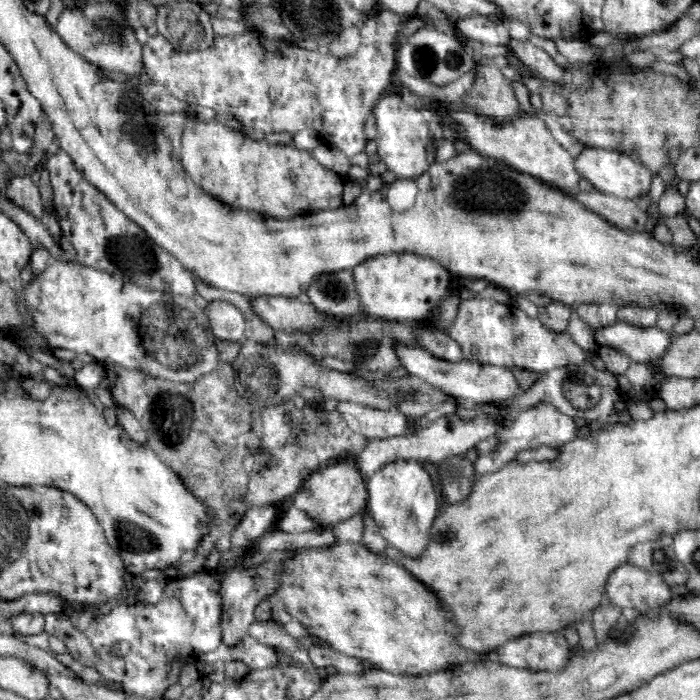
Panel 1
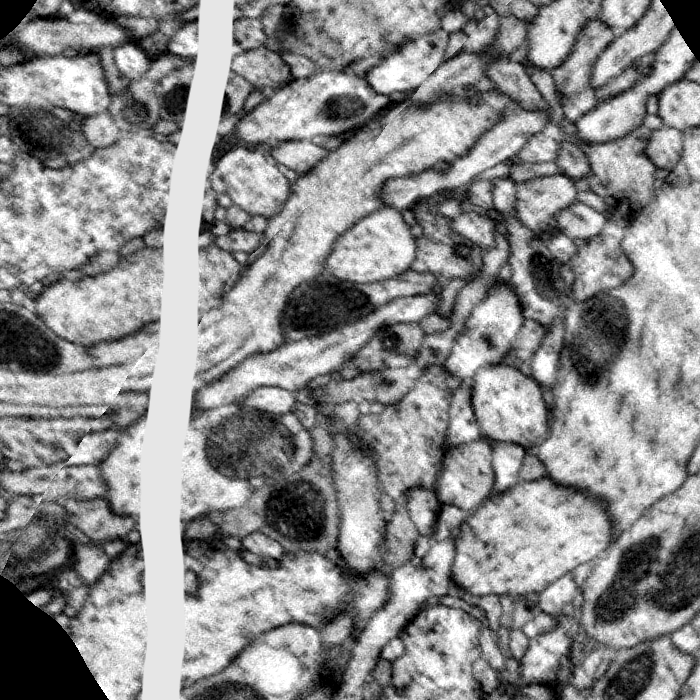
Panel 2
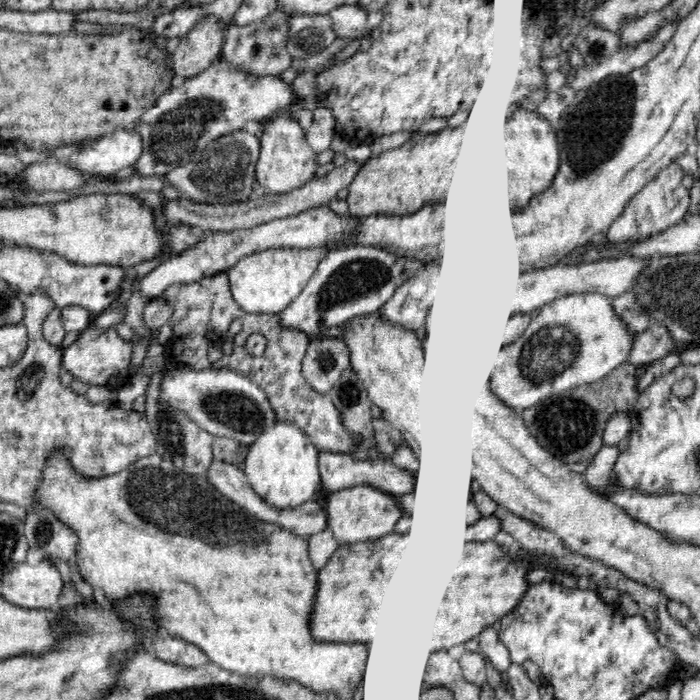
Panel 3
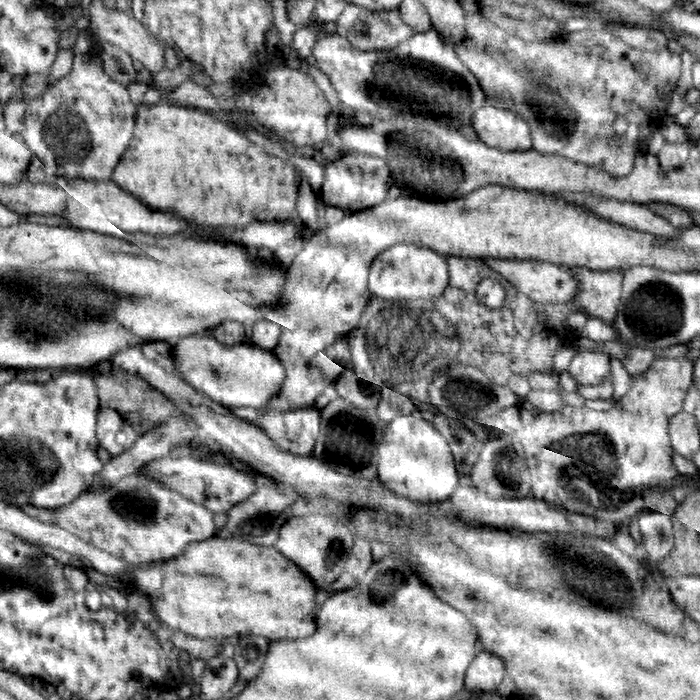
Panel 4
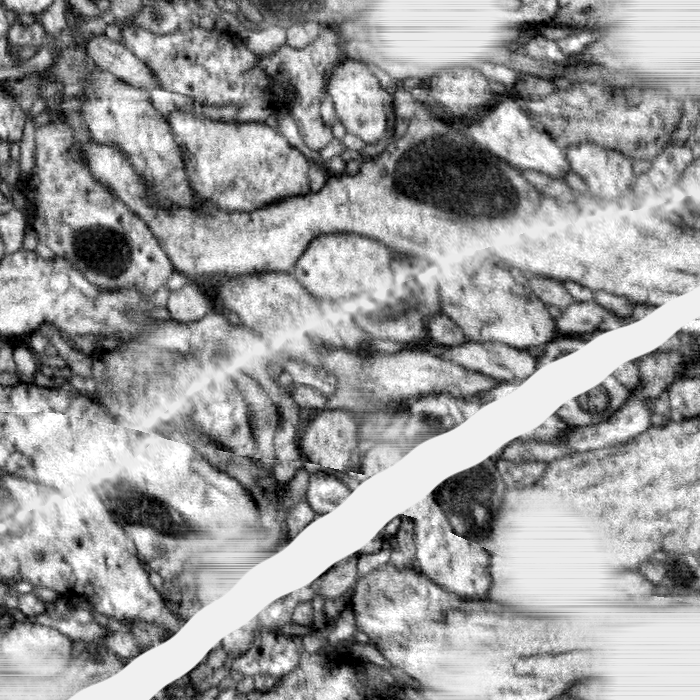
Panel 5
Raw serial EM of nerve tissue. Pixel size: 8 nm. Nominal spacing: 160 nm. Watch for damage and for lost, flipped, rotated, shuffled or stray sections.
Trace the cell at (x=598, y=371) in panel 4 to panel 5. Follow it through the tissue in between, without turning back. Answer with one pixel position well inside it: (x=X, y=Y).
(x=485, y=301)

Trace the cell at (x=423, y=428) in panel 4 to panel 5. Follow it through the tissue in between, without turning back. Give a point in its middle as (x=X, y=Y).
(x=449, y=550)

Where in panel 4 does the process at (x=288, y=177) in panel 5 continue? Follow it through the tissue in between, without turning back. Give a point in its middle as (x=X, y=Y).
(x=183, y=160)

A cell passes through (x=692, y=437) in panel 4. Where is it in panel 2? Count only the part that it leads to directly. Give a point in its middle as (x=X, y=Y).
(x=666, y=148)

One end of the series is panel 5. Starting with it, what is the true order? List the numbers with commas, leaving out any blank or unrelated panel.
5, 1, 2, 3, 4

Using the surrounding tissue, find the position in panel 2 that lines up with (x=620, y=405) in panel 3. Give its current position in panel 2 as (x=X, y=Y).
(x=239, y=536)

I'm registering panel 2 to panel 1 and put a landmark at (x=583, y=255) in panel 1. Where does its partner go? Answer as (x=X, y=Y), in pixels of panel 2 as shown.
(x=482, y=111)

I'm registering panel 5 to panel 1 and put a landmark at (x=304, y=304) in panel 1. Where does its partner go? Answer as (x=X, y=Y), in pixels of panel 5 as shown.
(x=267, y=287)

